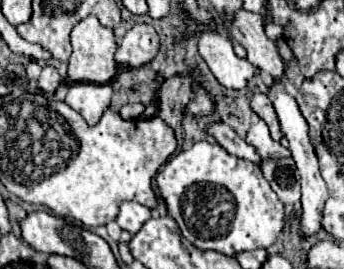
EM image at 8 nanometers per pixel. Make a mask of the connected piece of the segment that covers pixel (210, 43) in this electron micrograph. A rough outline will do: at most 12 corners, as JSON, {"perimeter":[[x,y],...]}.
{"perimeter":[[219,31],[199,39],[199,55],[227,89],[243,89],[255,67]]}

